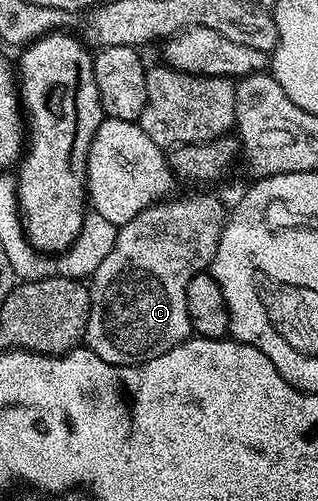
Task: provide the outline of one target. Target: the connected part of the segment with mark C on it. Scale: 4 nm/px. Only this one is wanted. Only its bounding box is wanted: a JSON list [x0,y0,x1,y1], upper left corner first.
[84,196,228,364]

